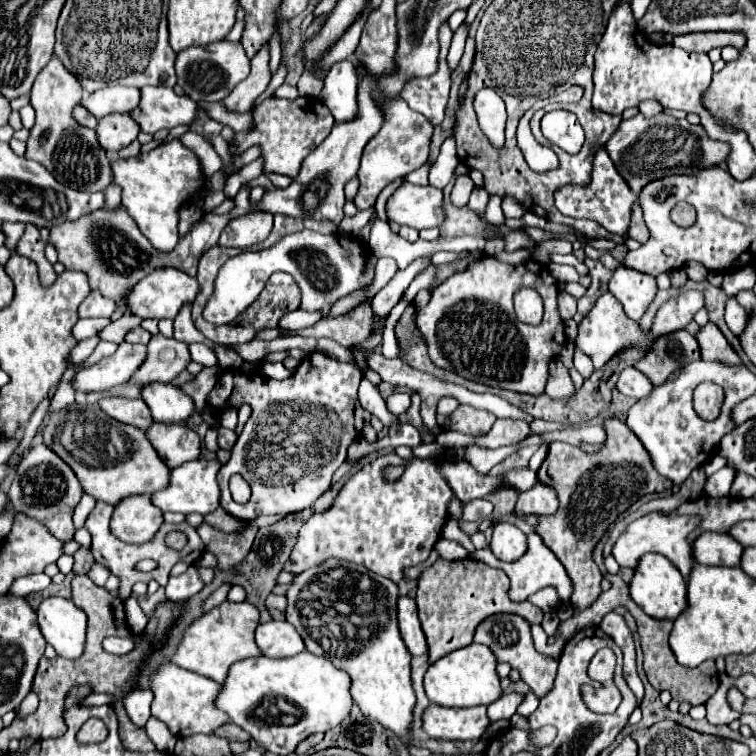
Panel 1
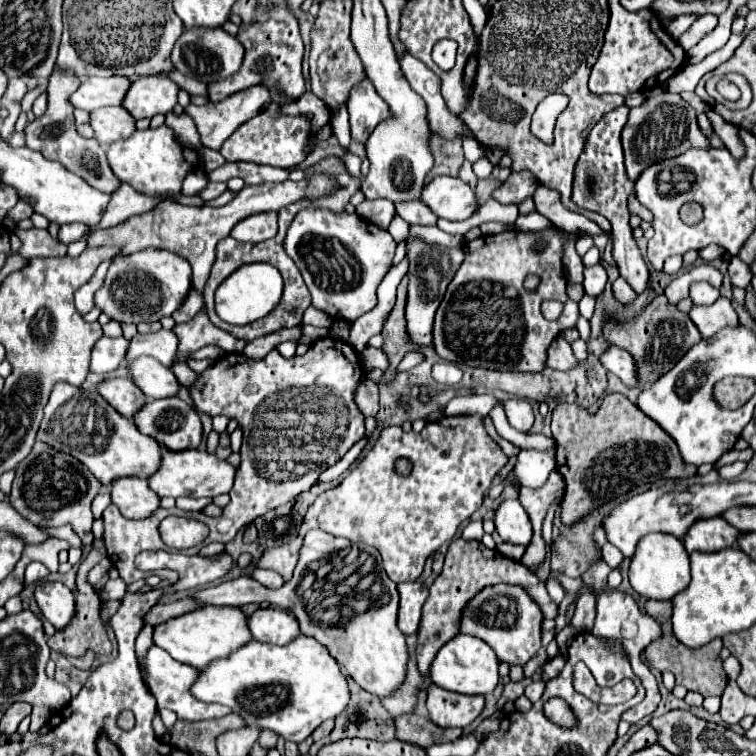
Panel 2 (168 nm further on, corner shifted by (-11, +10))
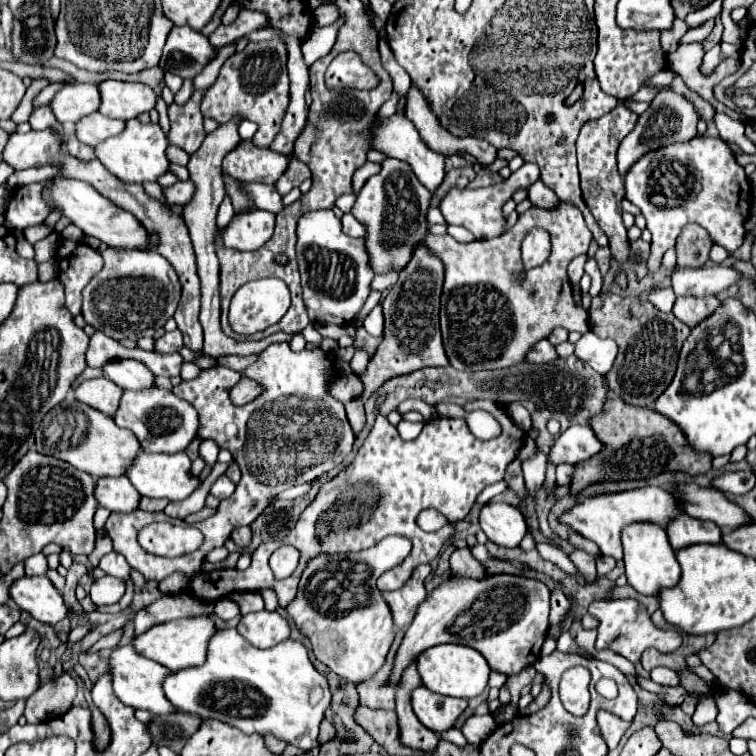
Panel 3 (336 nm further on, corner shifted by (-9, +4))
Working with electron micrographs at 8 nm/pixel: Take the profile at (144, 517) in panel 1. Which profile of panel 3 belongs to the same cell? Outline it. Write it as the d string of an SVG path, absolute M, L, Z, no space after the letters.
M105 477L105 479L95 479L97 491L97 503L109 511L119 511L119 513L129 513L139 507L141 495L137 489L129 483L127 477Z

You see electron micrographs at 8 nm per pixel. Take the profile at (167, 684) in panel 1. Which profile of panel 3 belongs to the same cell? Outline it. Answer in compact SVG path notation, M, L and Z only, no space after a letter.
M131 645L125 647L117 647L111 651L109 657L109 673L111 673L111 683L113 683L113 693L117 693L117 699L133 709L147 709L153 715L165 715L173 711L173 705L167 701L167 697L163 695L161 683L163 679L171 673L169 669L161 667L155 661L149 661L145 657L141 657Z

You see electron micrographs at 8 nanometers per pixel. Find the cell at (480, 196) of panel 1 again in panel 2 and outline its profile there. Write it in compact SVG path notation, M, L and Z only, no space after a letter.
M481 157L473 163L473 171L479 179L487 179L489 177L489 171L493 171L493 163L489 161L489 157Z

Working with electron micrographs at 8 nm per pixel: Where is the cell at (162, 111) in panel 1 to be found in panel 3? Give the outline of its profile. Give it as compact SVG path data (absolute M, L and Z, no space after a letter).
M103 81L101 89L101 107L99 113L129 121L143 111L155 107L155 93L143 83L123 83L123 81Z

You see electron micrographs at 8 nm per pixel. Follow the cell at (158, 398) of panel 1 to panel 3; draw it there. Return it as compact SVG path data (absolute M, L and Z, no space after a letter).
M119 359L119 361L109 361L103 367L103 375L111 379L115 385L121 389L145 389L153 385L153 373L135 359Z

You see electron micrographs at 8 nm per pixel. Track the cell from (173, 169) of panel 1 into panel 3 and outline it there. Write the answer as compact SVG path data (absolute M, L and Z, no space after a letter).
M129 119L121 135L109 137L95 147L95 155L121 181L143 183L143 181L157 181L157 177L167 171L169 161L165 157L165 149L167 149L167 137L163 135L157 123L141 123L139 119Z

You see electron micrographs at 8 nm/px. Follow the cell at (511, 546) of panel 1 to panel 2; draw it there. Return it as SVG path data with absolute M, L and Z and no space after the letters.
M503 501L495 511L495 529L499 537L513 545L529 545L531 541L531 521L527 511L521 507L519 501Z

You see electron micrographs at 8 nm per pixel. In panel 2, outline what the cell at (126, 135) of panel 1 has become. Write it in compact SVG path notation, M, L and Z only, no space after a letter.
M101 107L91 113L91 127L95 131L95 139L107 147L119 139L131 137L135 131L135 117L127 113L127 109L119 107Z

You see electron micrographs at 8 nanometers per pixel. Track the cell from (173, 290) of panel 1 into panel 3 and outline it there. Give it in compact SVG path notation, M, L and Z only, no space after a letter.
M105 249L103 269L89 281L83 293L83 319L97 331L109 335L115 341L141 337L153 337L167 319L173 317L179 303L179 285L171 279L169 261L153 251L119 251Z

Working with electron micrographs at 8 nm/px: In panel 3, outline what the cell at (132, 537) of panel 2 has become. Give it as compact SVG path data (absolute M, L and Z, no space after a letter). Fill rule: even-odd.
M273 343L243 373L215 365L211 369L203 369L195 379L175 385L173 393L189 401L199 413L197 437L213 439L219 449L231 451L235 463L239 463L243 477L235 493L219 503L215 517L197 523L197 529L201 529L205 541L195 553L187 555L185 561L157 561L155 555L149 555L139 547L137 531L143 525L161 521L157 515L149 517L149 513L141 509L125 515L109 515L105 531L111 533L113 549L121 553L131 567L139 569L145 579L153 579L157 583L175 571L195 575L201 571L201 557L205 557L205 553L209 553L211 549L221 547L235 527L251 525L263 513L273 495L299 483L311 483L319 475L339 465L343 461L343 451L345 455L351 451L355 435L345 417L343 403L327 393L327 381L331 383L333 377L333 355L327 355L321 349L303 349L295 353L289 349L289 343ZM241 375L261 383L265 387L265 393L261 393L261 397L245 407L235 407L229 401L229 391L239 383ZM345 431L347 445L341 447L341 443L345 443ZM195 559L199 561L199 565L191 565Z

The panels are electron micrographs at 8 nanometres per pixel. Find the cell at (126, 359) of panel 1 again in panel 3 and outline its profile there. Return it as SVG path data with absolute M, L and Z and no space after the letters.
M179 329L165 333L161 339L157 339L157 351L161 353L175 353L183 347L183 335Z

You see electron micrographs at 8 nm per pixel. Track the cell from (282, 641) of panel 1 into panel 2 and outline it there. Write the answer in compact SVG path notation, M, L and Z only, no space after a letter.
M267 607L255 611L249 617L249 629L257 641L273 645L287 645L291 643L291 639L301 635L295 617L279 607Z

